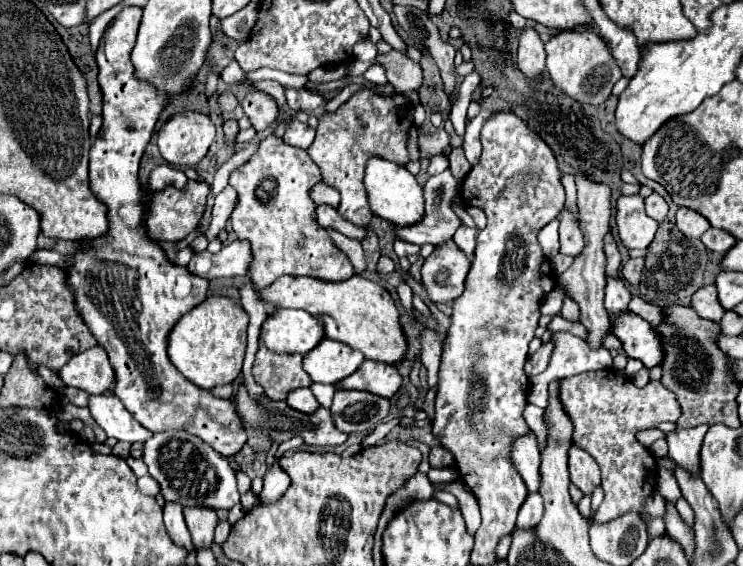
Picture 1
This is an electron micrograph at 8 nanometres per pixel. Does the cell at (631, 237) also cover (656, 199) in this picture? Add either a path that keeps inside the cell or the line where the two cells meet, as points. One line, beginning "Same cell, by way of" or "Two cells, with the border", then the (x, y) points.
Two cells, with the border (645, 199), (644, 204), (646, 214), (650, 216), (650, 218), (653, 218), (654, 220), (656, 220), (656, 222), (659, 223)

